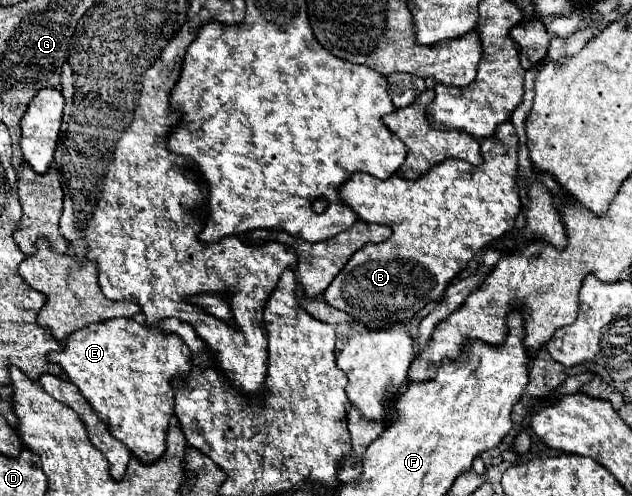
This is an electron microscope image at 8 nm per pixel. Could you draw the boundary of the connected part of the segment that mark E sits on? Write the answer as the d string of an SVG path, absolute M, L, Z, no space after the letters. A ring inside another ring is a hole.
M115 318L111 322L97 322L73 332L71 338L63 342L63 350L51 352L47 358L65 370L67 378L87 398L101 422L105 422L111 436L123 442L137 460L151 464L165 454L165 436L175 412L173 380L187 378L191 372L191 352L183 340L175 338L175 334L163 334L155 326L149 328L139 324L133 318Z

